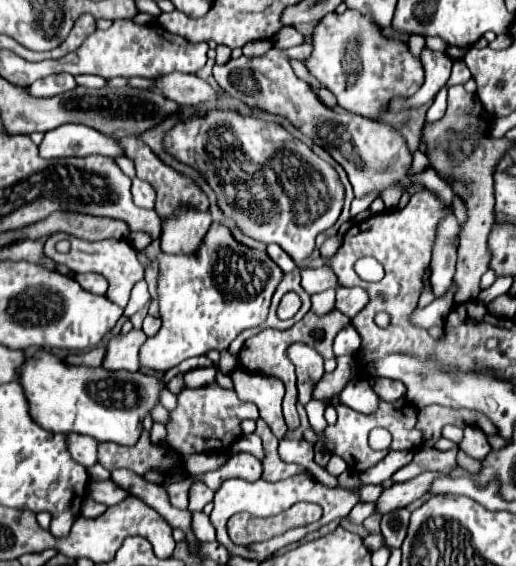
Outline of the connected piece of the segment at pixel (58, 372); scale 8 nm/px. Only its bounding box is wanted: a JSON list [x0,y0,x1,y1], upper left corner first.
[19,349,165,445]

